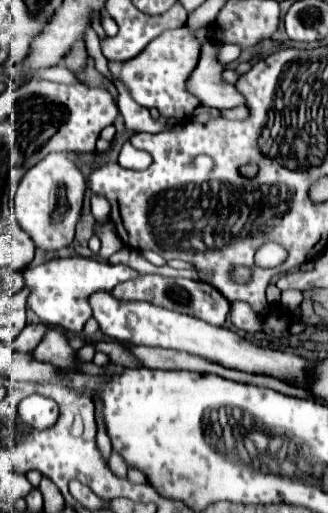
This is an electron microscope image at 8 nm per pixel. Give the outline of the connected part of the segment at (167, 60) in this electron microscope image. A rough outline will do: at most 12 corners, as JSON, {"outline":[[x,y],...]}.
{"outline":[[210,25],[168,29],[132,61],[108,61],[132,99],[184,119]]}

